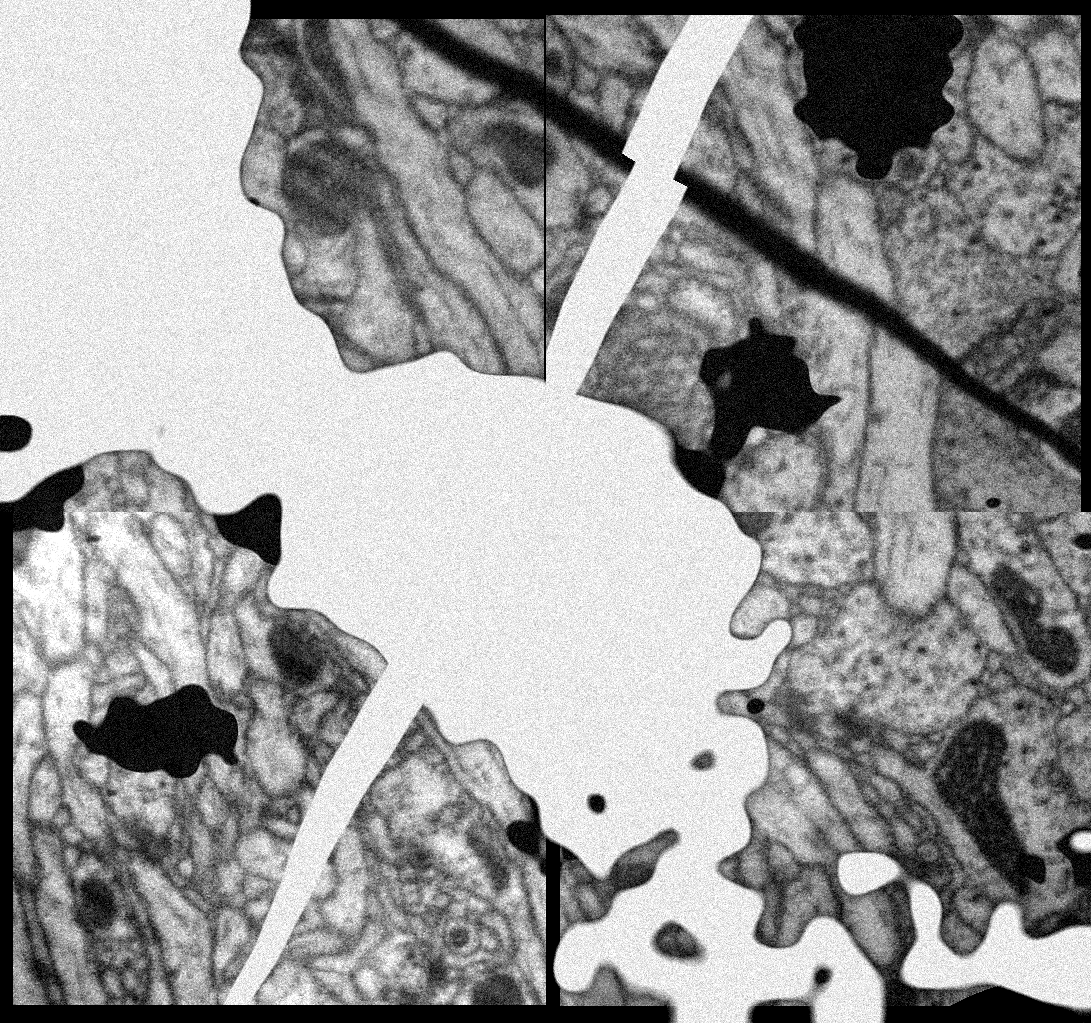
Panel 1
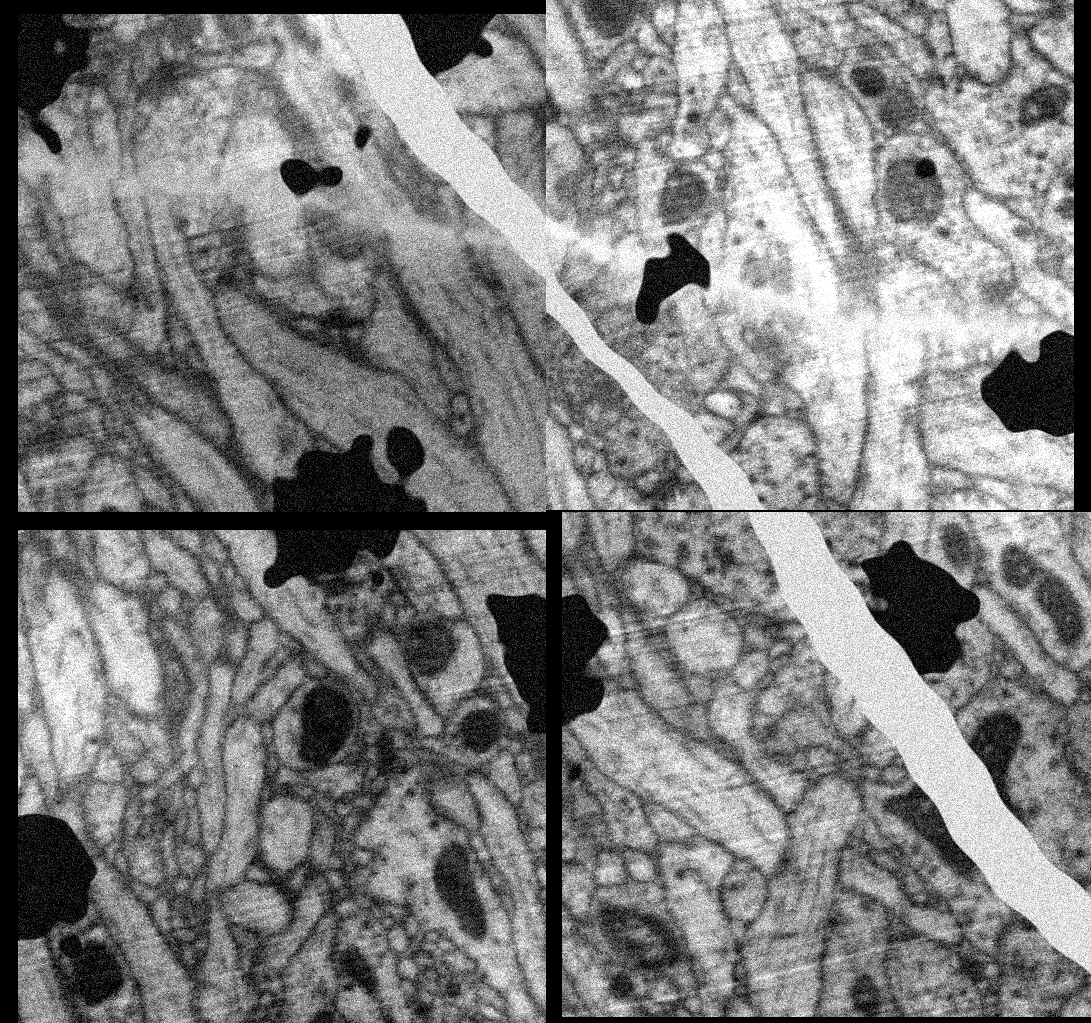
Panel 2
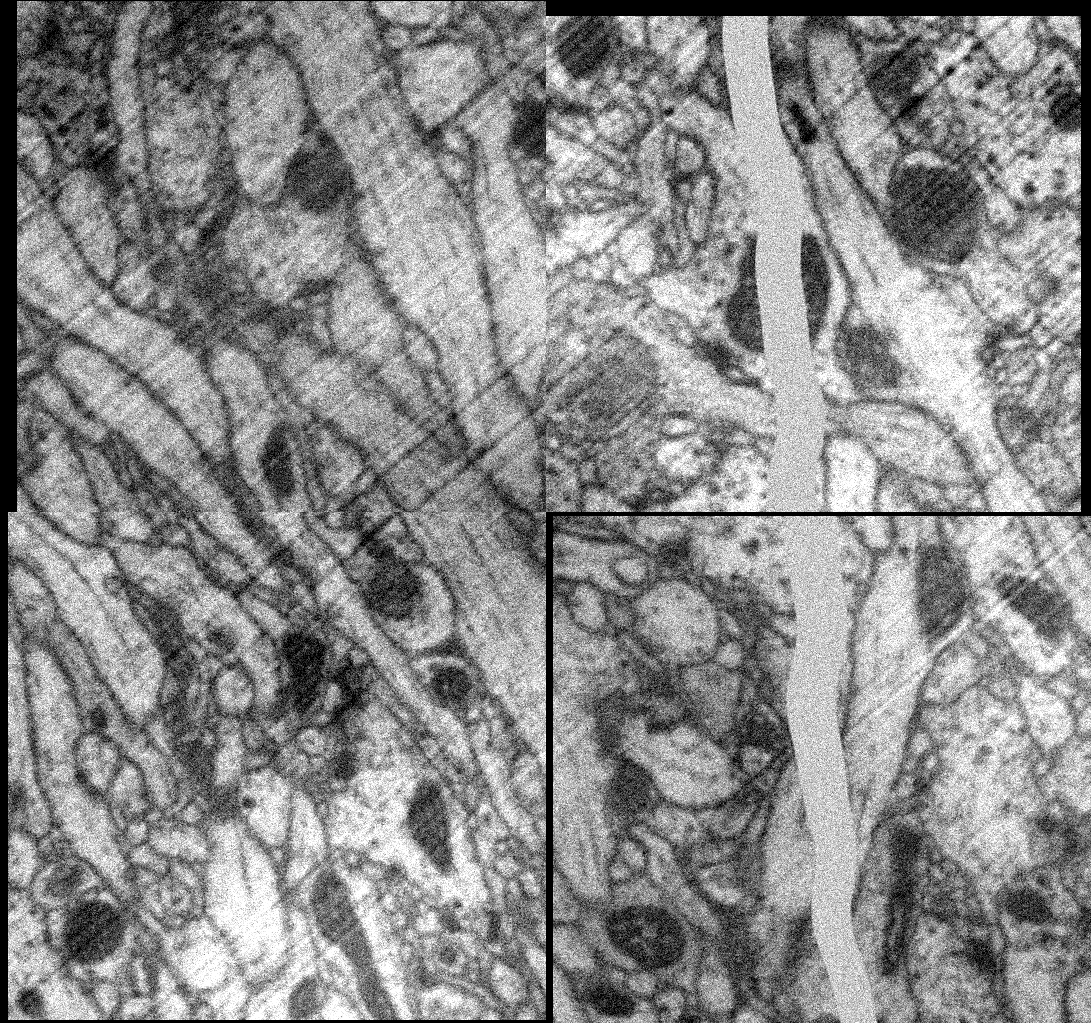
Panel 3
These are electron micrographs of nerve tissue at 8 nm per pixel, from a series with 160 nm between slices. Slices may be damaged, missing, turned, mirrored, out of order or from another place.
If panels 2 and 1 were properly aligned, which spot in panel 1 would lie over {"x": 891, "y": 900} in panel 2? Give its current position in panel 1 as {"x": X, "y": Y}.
{"x": 919, "y": 868}

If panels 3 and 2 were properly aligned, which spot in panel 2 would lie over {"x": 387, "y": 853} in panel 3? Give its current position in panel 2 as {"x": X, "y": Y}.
{"x": 407, "y": 888}

